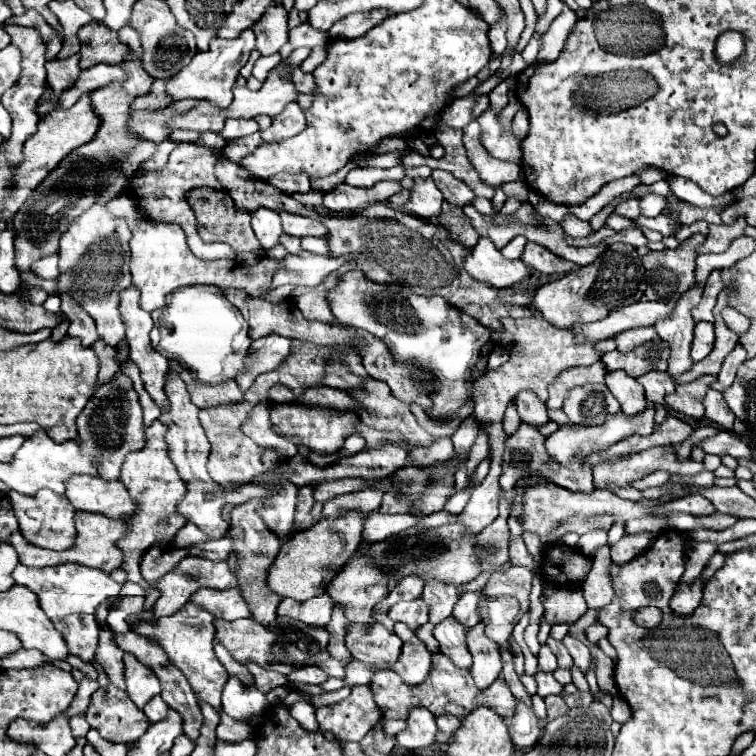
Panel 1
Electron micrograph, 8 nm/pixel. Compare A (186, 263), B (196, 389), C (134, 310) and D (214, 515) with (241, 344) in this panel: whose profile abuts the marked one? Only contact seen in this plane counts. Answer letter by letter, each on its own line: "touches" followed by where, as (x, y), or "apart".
A: touches (185, 286)
B: touches (203, 382)
C: touches (162, 355)
D: touches (178, 362)

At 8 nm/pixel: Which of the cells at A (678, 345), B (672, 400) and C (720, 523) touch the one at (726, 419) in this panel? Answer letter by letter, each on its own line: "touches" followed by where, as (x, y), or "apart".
A: apart
B: touches (703, 402)
C: apart

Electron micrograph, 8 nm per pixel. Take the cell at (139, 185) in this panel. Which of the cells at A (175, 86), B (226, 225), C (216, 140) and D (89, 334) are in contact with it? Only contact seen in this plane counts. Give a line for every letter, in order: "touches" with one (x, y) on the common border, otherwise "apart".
A: apart
B: touches (196, 217)
C: touches (207, 144)
D: apart

